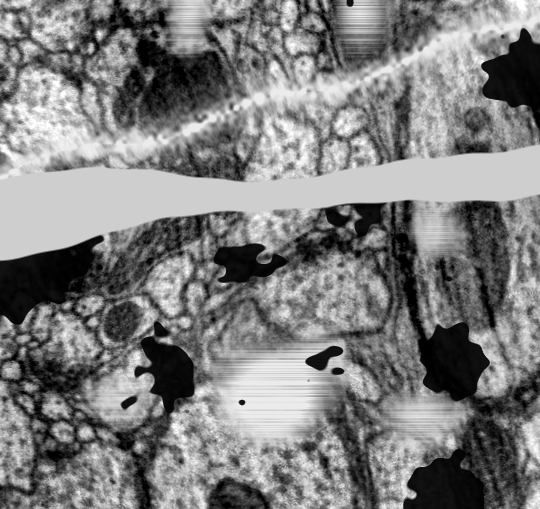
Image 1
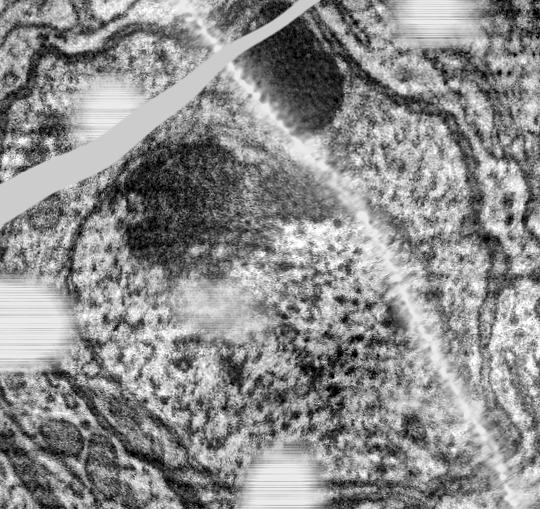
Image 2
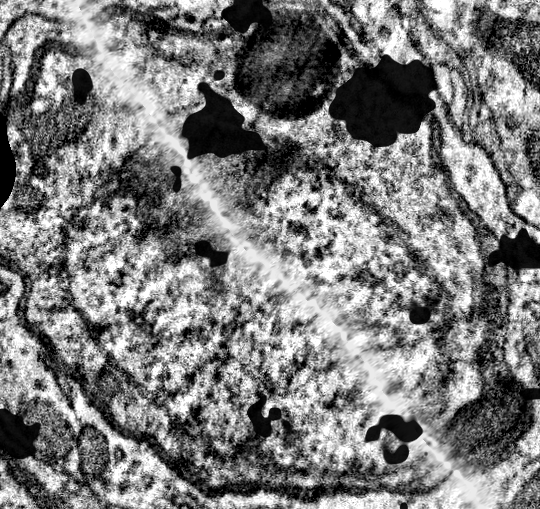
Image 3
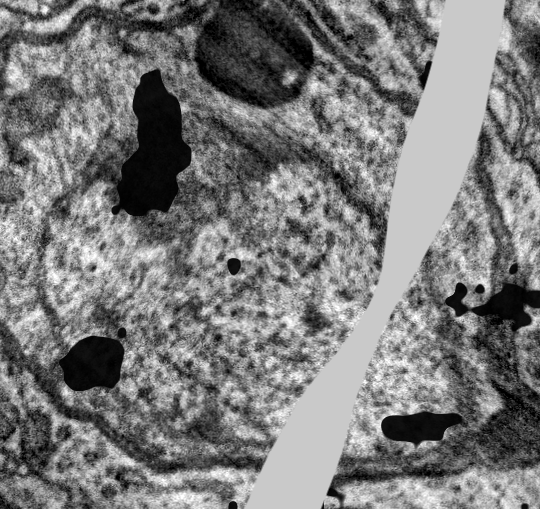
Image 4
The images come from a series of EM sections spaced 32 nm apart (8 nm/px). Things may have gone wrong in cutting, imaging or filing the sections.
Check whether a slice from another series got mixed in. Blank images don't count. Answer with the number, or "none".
1

